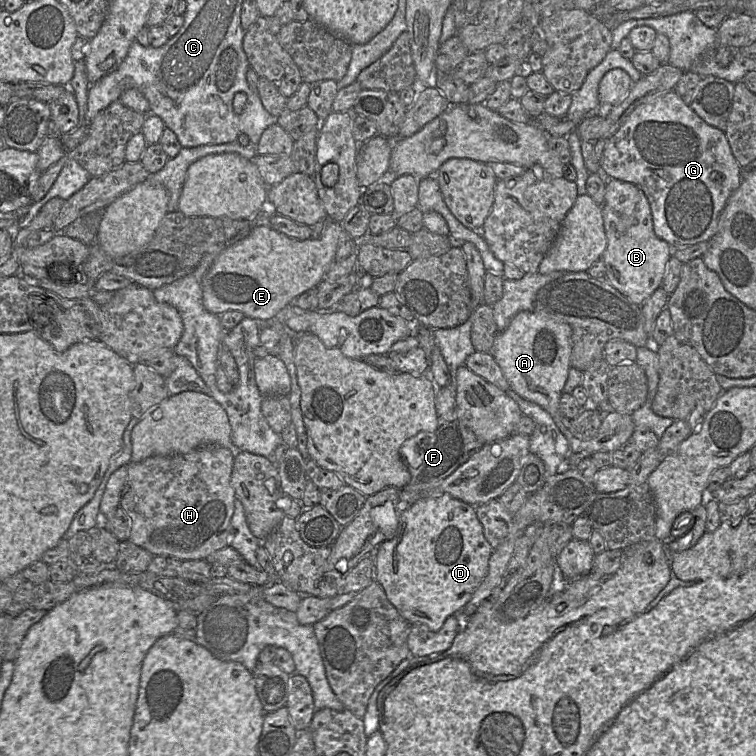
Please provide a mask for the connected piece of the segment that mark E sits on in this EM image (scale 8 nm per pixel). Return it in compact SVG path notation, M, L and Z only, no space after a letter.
M332 221L318 239L297 240L273 229L266 222L254 223L250 233L234 245L224 249L202 279L203 304L207 311L221 315L229 310L242 312L257 321L274 318L295 298L317 287L329 269L343 231L340 222Z

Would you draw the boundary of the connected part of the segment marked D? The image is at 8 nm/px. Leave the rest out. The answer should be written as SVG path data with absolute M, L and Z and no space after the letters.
M444 493L413 503L400 515L395 533L374 551L375 581L384 589L387 599L410 624L425 624L438 631L445 620L463 611L473 593L487 576L493 549L484 536L476 507Z

